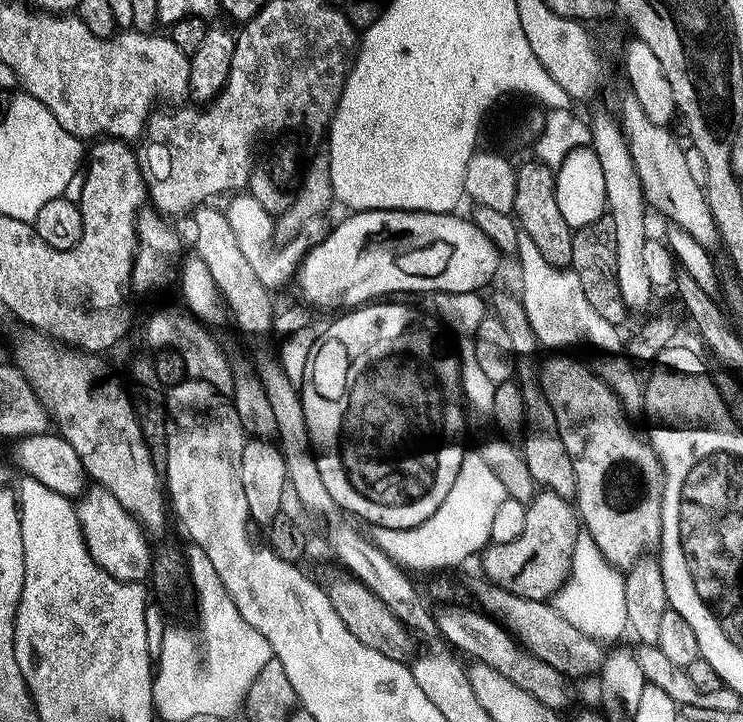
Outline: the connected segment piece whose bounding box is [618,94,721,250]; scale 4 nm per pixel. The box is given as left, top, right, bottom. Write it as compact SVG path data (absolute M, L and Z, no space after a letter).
M631 94L625 95L620 104L618 123L624 132L625 142L629 146L630 157L634 162L634 170L641 180L641 188L647 207L654 213L661 212L673 225L690 234L695 242L704 248L715 249L721 243L718 226L714 222L714 214L710 214L710 206L704 197L704 187L693 181L686 163L685 145L676 141L671 127L650 122L642 106Z

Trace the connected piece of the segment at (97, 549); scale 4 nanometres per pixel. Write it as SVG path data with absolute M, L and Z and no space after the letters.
M92 486L79 497L75 505L76 517L84 535L90 558L98 567L115 578L124 580L127 584L144 582L149 579L152 571L153 549L148 549L146 533L140 523L110 494L110 490Z

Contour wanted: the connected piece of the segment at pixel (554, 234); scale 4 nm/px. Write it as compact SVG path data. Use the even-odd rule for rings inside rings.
M531 160L517 169L513 215L519 229L530 235L542 258L555 268L571 267L573 260L573 229L566 224L558 209L555 192L555 171L539 160Z

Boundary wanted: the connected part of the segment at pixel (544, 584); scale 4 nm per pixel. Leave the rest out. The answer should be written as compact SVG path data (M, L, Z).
M547 490L537 491L526 507L526 526L522 526L522 534L518 534L514 542L489 543L479 553L483 579L522 599L547 601L555 597L568 579L574 546L581 531L582 521L577 509L565 497Z

